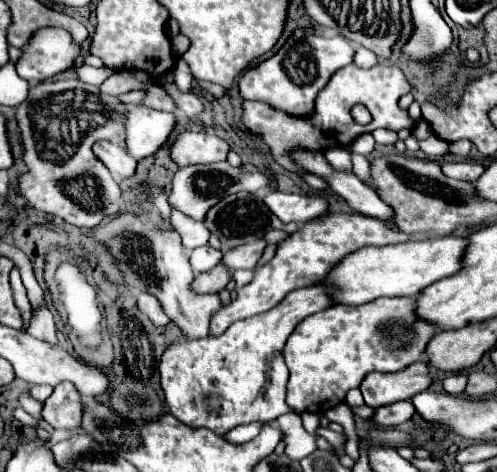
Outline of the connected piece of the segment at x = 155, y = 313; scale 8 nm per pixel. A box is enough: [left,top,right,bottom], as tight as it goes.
[138,292,170,326]

